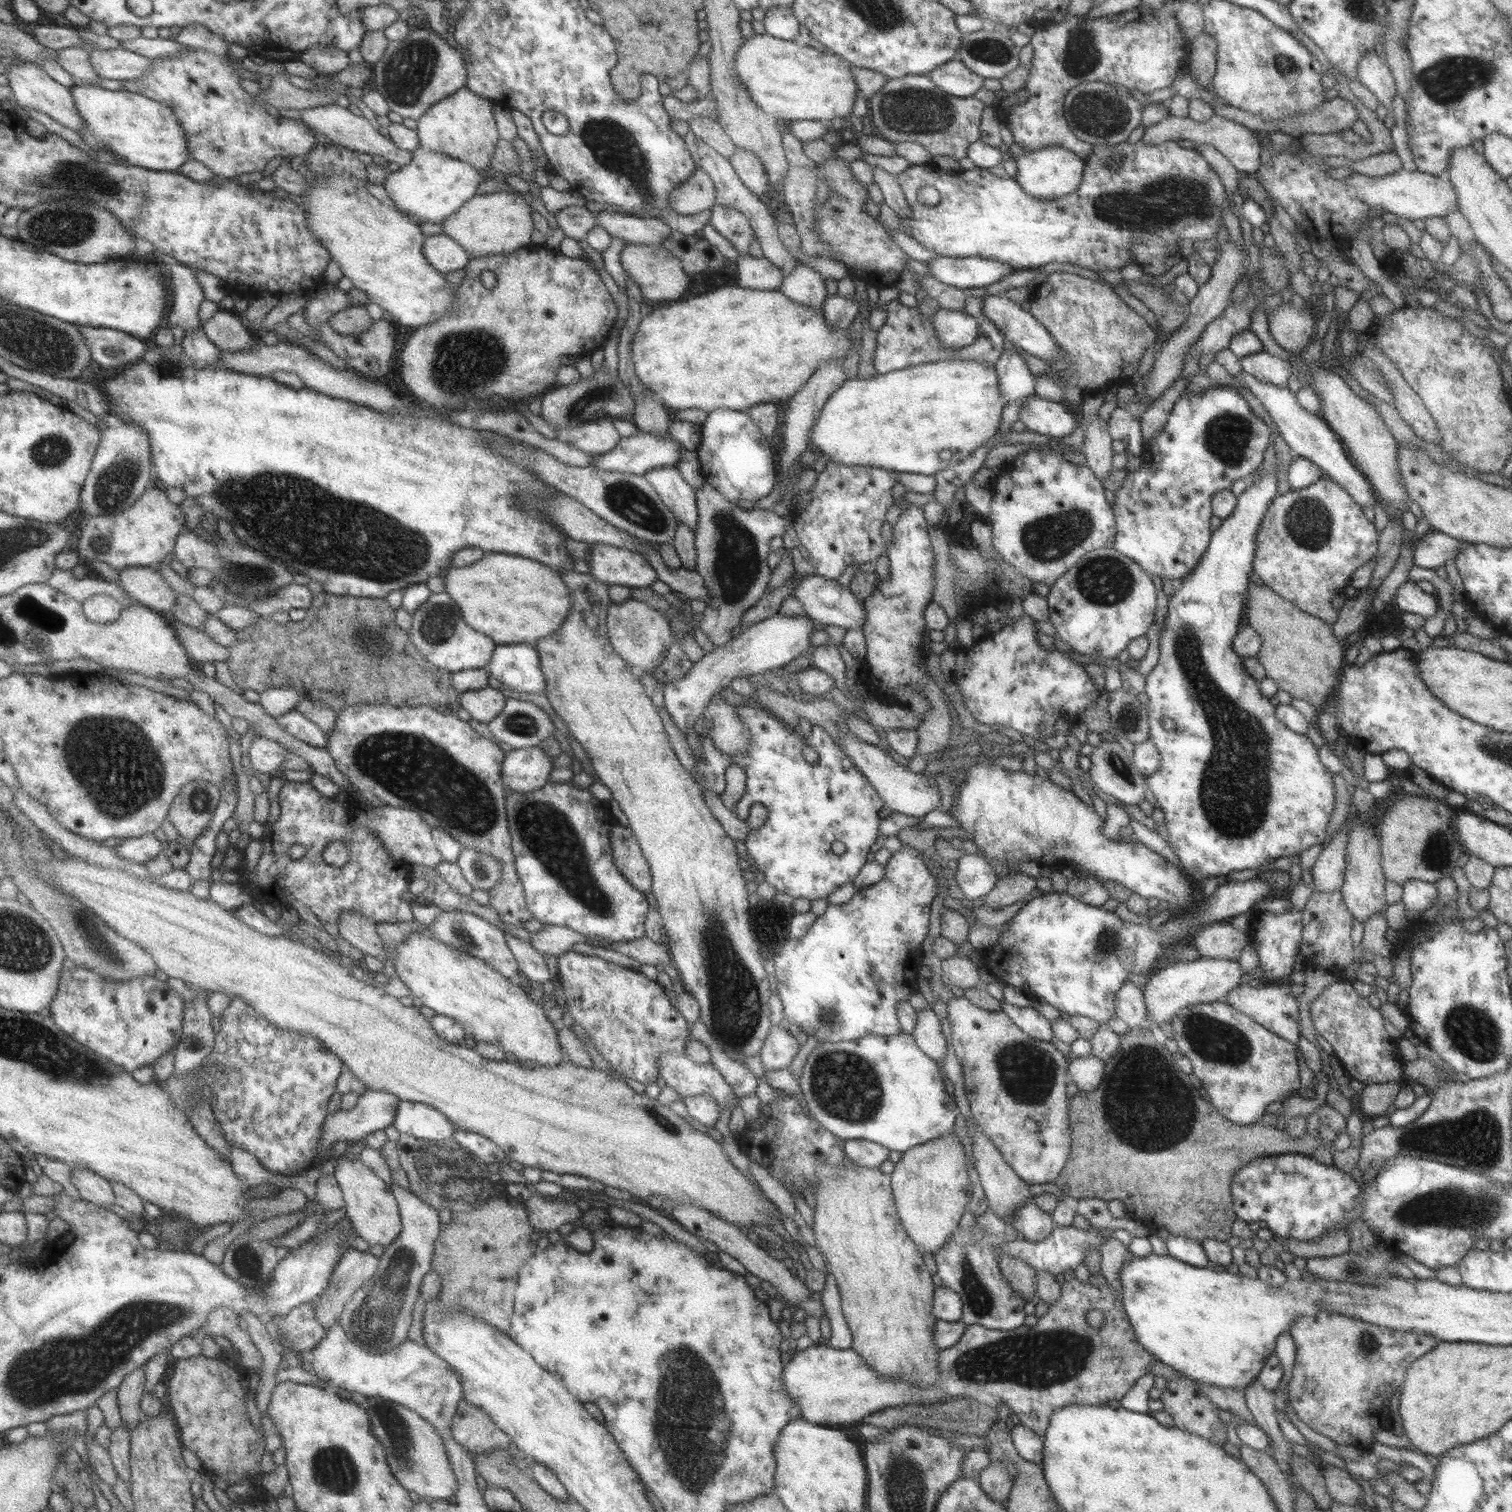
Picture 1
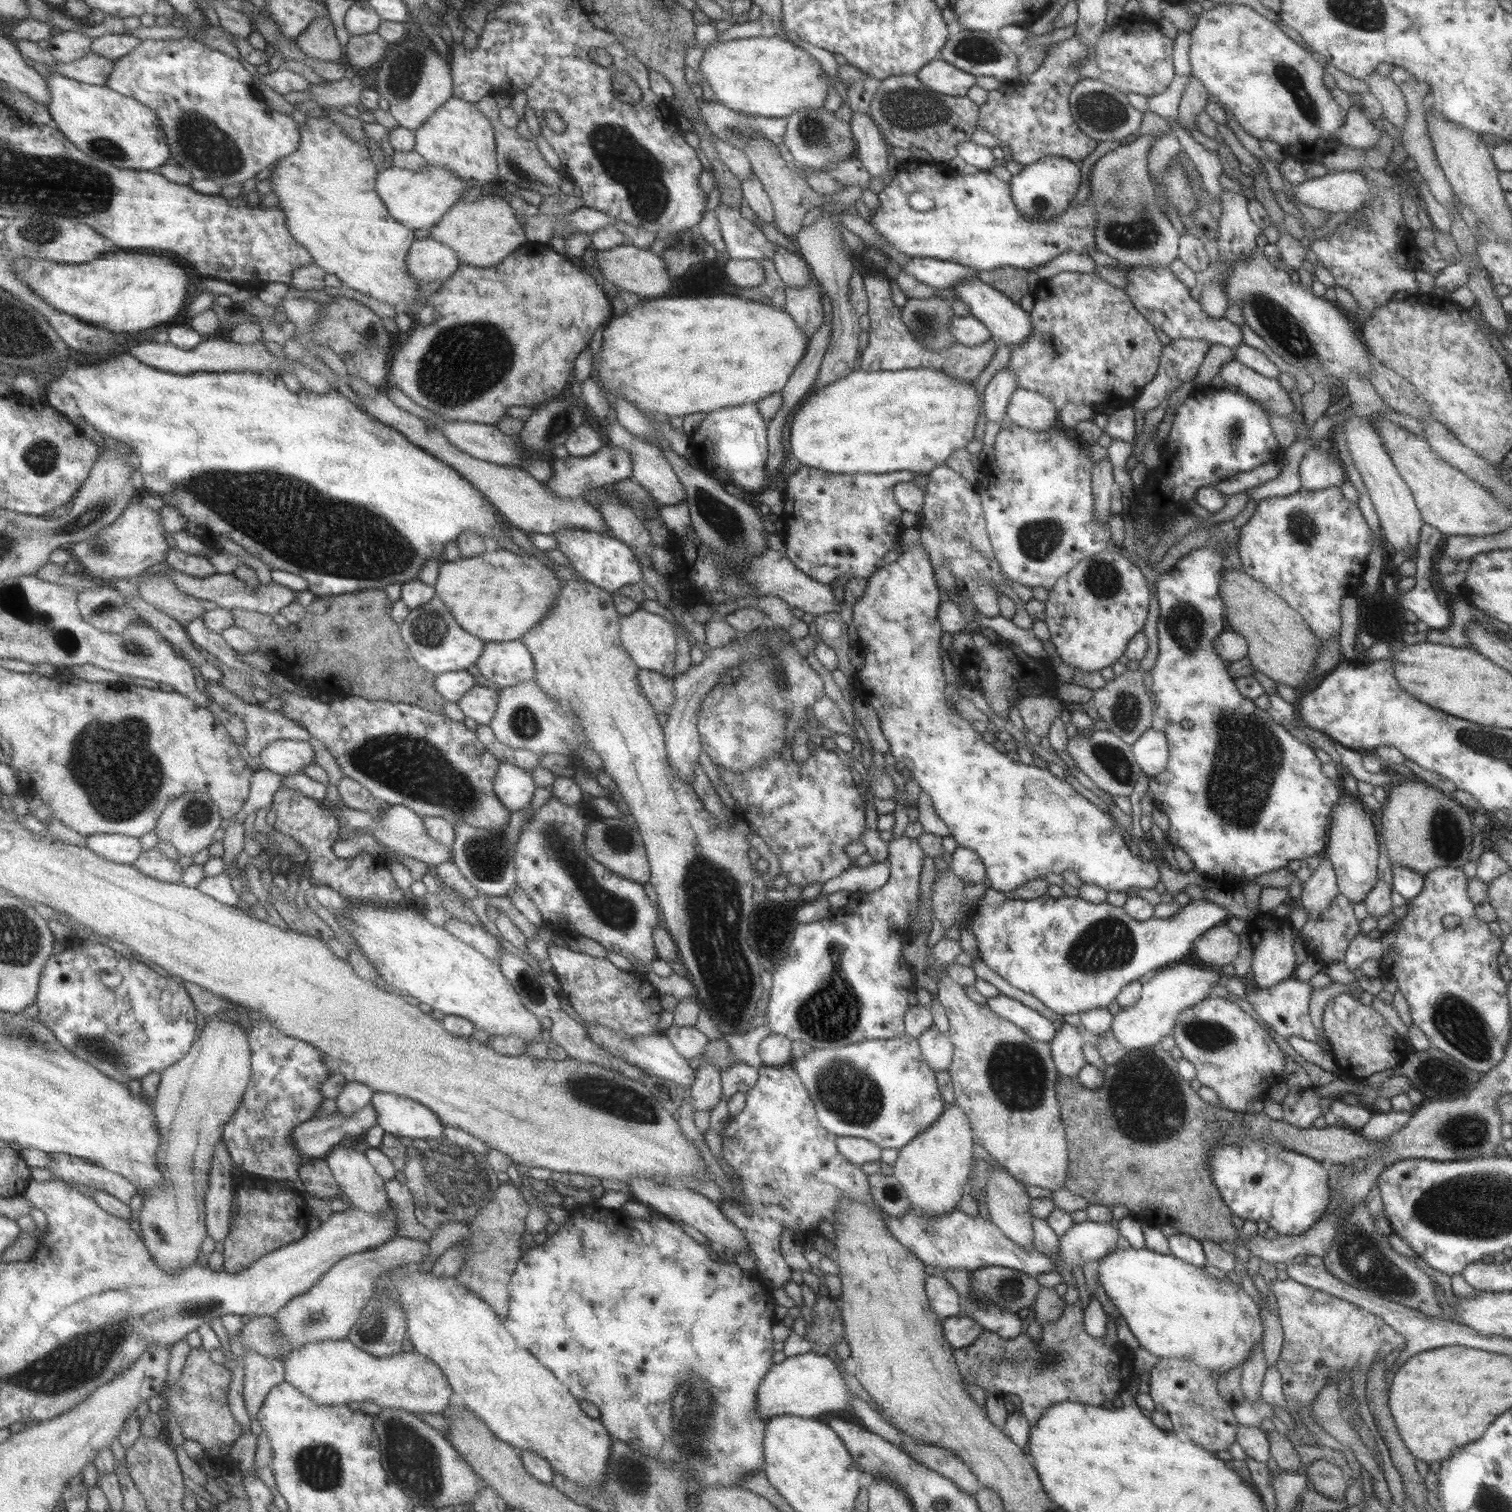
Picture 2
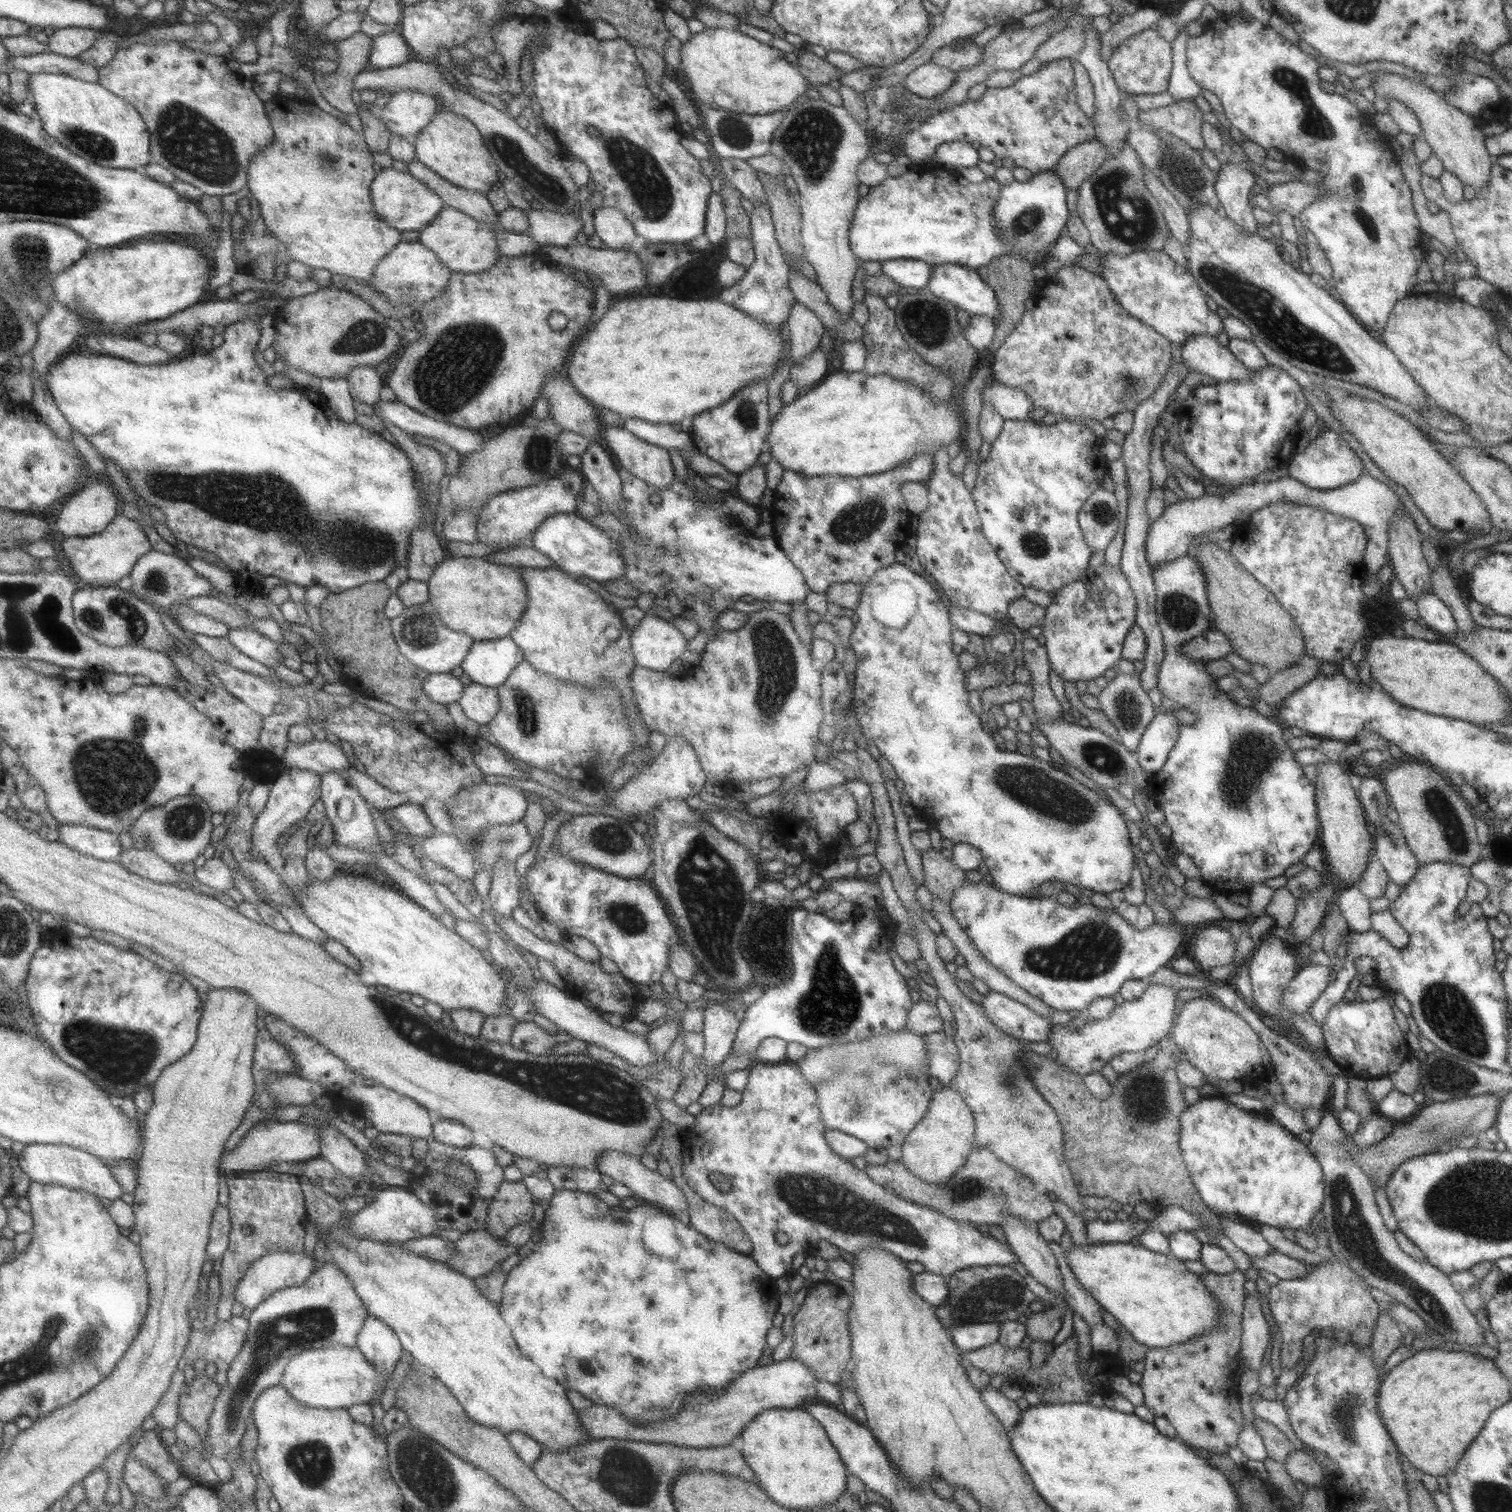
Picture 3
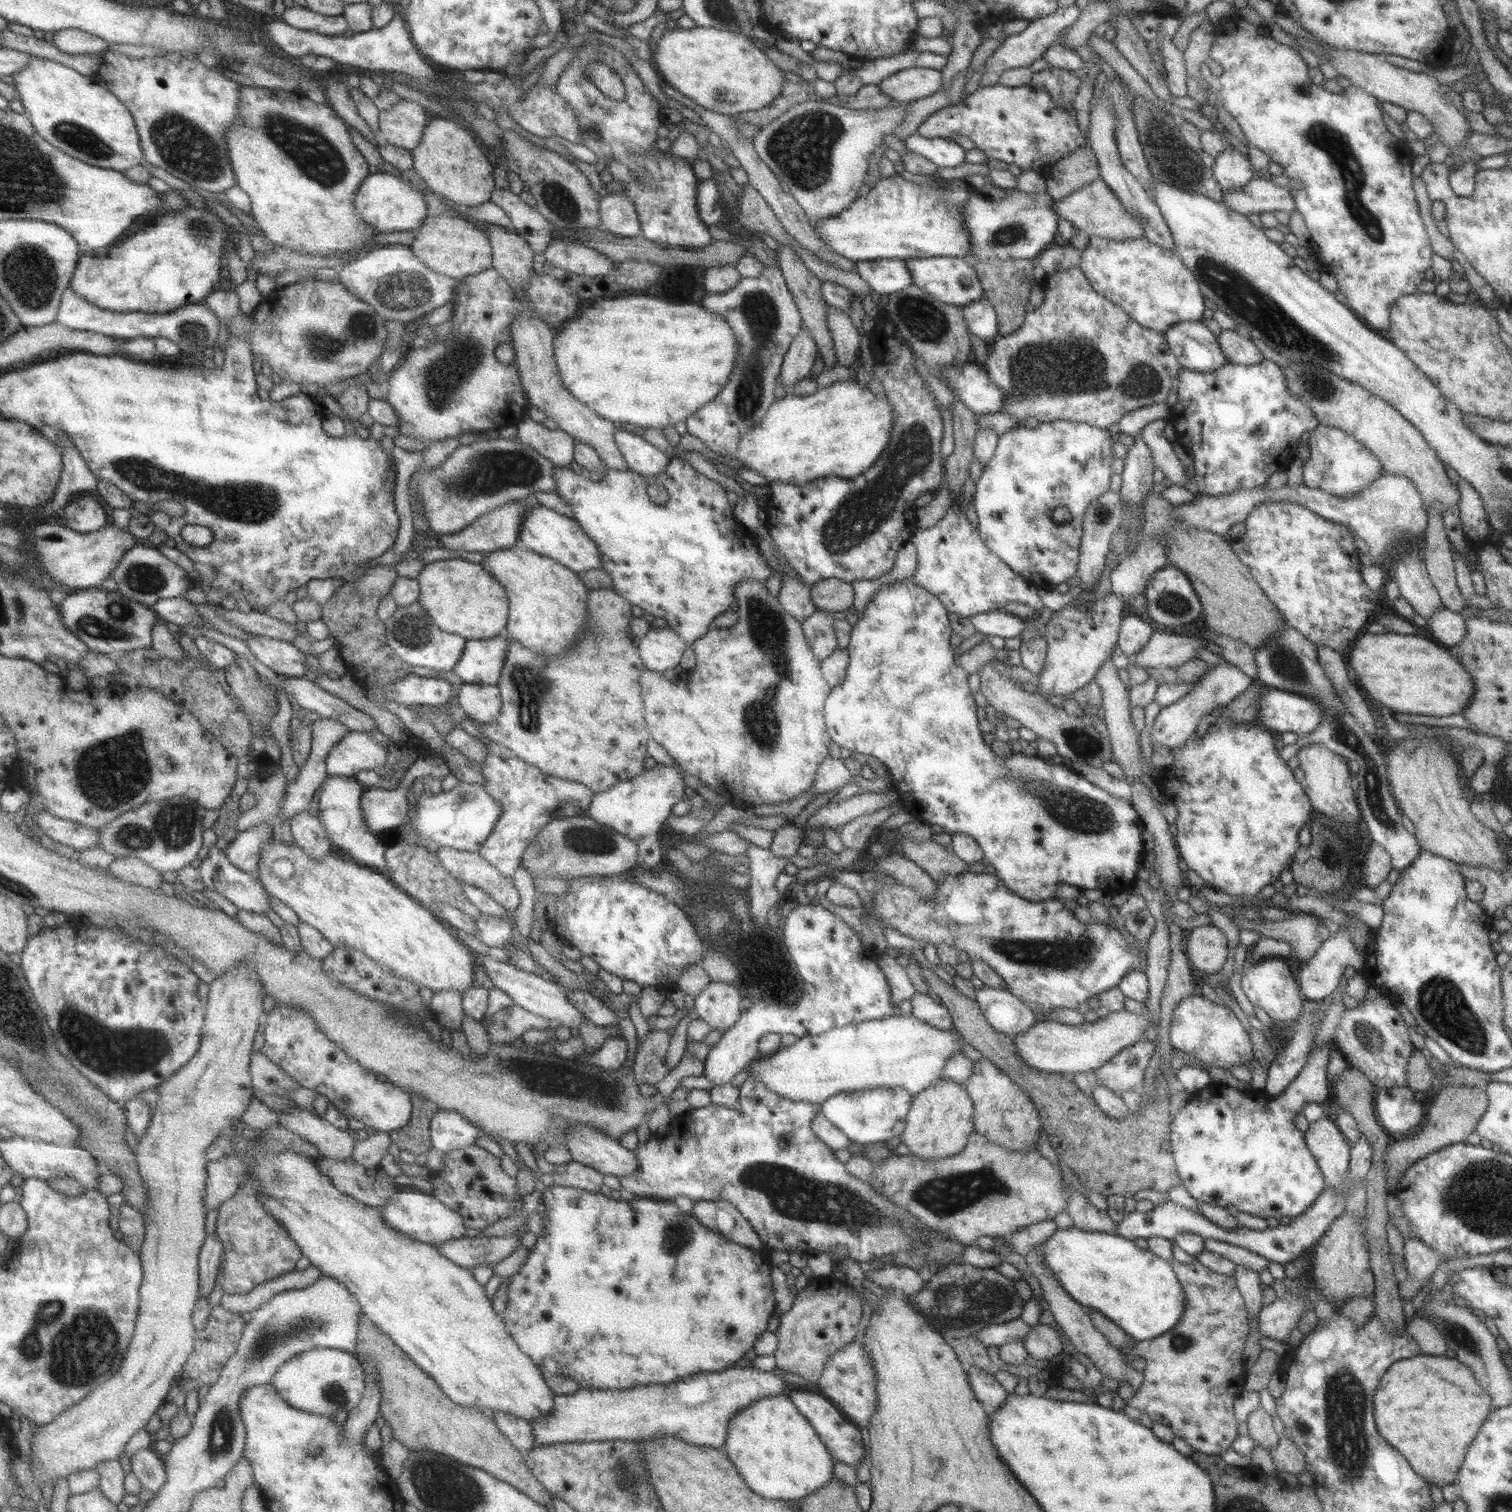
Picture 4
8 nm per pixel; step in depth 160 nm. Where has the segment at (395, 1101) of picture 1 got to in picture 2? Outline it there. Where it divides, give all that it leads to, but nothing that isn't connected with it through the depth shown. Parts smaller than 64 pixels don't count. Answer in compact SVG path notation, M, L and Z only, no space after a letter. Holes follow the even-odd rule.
M372 1103L355 1115L343 1115L340 1111L329 1117L316 1117L301 1124L293 1132L296 1148L307 1159L325 1158L333 1146L343 1138L368 1134L379 1126L379 1113Z

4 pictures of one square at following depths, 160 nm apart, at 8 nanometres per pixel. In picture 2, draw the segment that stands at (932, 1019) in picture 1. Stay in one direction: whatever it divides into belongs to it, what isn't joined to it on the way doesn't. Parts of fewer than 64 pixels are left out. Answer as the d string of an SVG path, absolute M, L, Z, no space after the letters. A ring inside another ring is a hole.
M932 1024L916 1039L923 1061L931 1071L941 1072L949 1069L953 1048L946 1033L939 1033L937 1027Z

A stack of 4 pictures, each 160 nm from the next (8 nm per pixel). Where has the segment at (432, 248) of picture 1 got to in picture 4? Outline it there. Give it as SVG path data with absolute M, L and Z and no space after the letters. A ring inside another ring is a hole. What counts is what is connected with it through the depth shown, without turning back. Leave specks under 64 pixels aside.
M391 244L377 250L368 251L362 257L353 259L350 264L342 265L336 269L340 283L344 284L345 288L348 288L353 296L368 301L387 320L396 320L403 323L409 320L415 321L425 318L428 312L433 312L433 310L449 304L449 300L453 301L456 298L458 293L457 287L460 285L459 279L435 272L432 268L429 268L413 252L410 246L403 246L403 244Z

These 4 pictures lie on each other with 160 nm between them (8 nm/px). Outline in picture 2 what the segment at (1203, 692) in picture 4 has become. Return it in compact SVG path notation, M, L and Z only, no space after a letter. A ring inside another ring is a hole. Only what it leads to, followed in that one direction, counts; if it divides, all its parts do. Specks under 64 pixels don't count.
M1149 727L1132 744L1132 753L1142 774L1155 776L1165 770L1168 761L1166 736Z

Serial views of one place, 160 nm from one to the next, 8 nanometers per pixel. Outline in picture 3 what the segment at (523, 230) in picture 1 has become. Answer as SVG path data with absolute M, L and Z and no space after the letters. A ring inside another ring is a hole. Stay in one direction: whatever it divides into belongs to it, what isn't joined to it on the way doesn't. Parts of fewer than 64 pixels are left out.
M448 205L429 227L420 232L419 241L433 249L453 273L478 273L487 270L497 262L499 256L499 239L493 227Z

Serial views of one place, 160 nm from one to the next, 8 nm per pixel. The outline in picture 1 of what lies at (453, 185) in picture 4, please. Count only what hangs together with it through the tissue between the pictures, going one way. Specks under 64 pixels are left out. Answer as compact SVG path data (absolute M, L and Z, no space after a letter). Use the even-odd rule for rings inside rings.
M469 88L462 89L448 99L435 104L418 121L420 146L429 151L444 153L447 156L471 164L477 171L490 175L497 143L502 139L497 131L496 104L487 97L481 97Z

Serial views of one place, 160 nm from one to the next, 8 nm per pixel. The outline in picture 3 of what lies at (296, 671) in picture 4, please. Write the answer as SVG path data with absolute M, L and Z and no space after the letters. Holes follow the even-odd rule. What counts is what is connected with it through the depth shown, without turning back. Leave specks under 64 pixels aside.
M233 628L228 637L245 655L273 668L283 662L279 644L252 628Z

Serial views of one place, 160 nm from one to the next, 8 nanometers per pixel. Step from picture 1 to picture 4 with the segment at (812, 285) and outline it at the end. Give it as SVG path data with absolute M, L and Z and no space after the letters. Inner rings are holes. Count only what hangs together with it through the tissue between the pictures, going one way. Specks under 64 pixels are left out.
M802 327L800 333L791 341L783 355L778 375L784 392L790 394L790 388L799 380L810 377L811 366L815 362L816 346L809 333Z

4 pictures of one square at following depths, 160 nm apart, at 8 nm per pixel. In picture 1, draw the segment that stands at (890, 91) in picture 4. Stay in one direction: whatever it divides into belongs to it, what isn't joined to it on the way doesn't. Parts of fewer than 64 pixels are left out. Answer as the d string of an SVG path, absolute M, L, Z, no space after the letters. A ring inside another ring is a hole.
M959 59L944 62L927 75L943 92L959 98L972 97L983 87L983 77L971 72Z

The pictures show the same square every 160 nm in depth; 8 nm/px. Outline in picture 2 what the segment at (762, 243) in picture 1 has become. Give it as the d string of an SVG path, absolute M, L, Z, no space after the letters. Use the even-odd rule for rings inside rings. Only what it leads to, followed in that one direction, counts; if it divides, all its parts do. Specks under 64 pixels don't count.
M774 245L776 251L771 259L777 274L784 282L784 286L794 286L795 288L809 286L813 276L808 264L799 254L787 251L780 245Z

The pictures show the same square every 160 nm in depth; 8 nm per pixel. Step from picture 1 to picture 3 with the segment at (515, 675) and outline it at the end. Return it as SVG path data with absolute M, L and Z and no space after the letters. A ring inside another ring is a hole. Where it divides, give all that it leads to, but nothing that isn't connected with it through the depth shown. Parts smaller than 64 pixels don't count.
M508 637L477 641L462 668L473 683L497 688L523 658L519 646Z

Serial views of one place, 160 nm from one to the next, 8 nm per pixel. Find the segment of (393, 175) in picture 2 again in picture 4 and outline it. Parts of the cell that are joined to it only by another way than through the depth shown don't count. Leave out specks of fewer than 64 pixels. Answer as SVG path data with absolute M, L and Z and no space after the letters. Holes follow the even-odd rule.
M383 171L370 174L361 184L356 198L356 211L365 222L373 225L377 233L391 233L401 231L418 231L424 226L428 218L428 201L425 200L424 192L412 187L407 180L401 180Z

